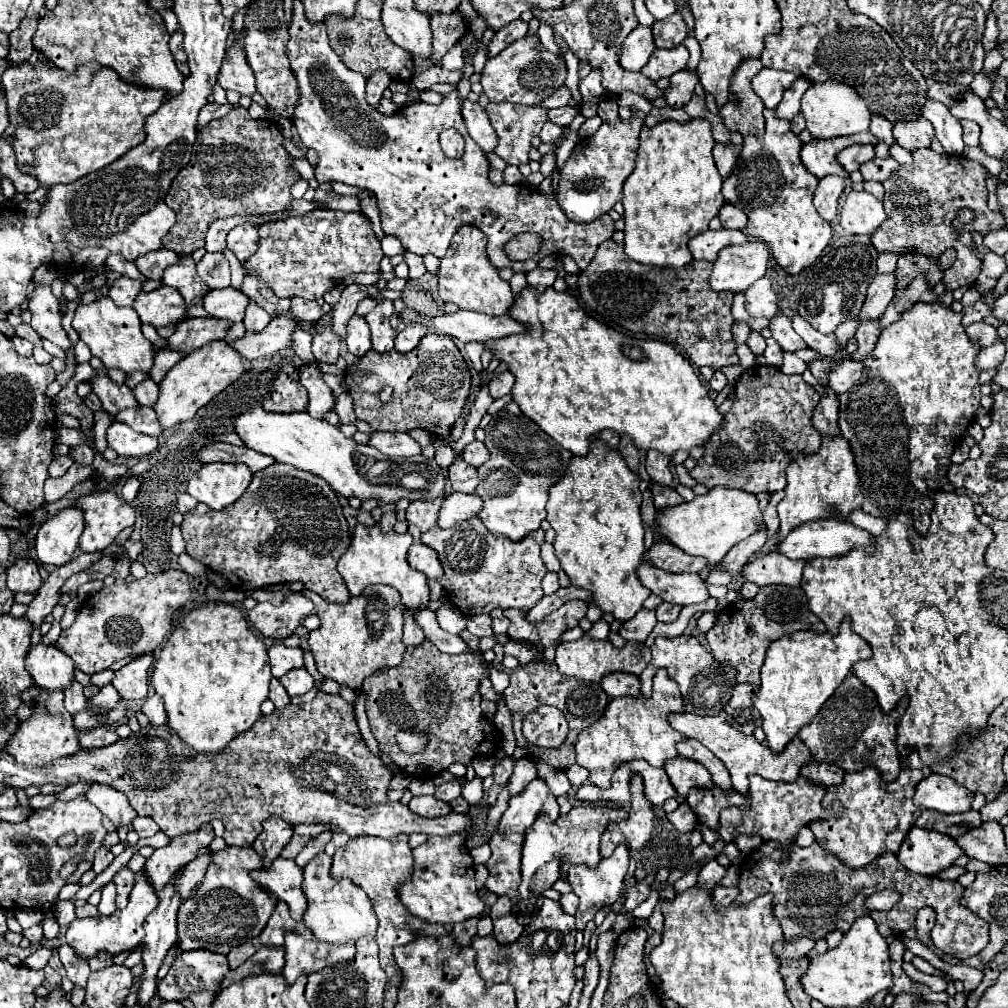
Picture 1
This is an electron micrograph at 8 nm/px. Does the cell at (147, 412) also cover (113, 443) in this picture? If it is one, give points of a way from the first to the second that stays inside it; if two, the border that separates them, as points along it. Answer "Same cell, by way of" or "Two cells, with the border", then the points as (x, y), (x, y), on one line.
Two cells, with the border (116, 421), (126, 423), (128, 427), (138, 431), (138, 433), (160, 439)

